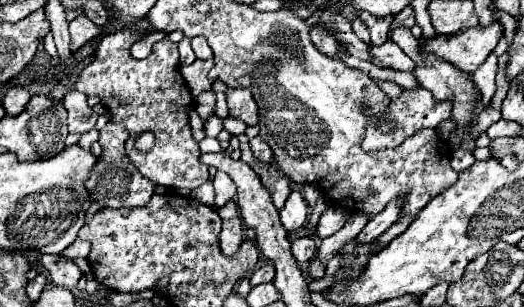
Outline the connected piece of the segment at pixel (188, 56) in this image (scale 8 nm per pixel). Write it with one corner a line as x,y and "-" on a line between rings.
186,36
178,44
180,54
180,65
187,66
192,64
196,60
196,56
191,47
190,39

